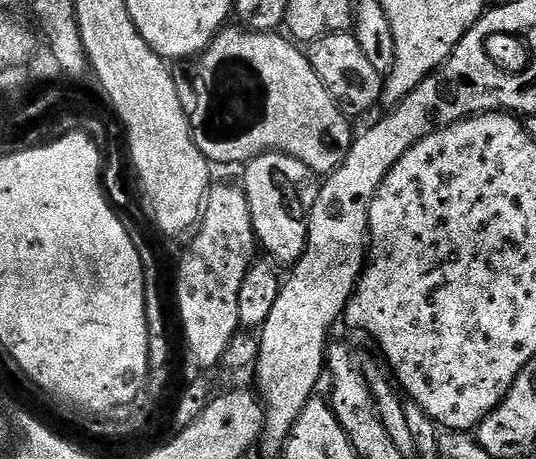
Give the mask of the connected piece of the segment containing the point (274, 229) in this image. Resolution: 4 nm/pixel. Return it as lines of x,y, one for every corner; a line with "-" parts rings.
278,152
254,158
246,163
244,170
247,171
243,174
241,189
249,200
249,212
258,245
262,249
264,246
276,263
298,262
307,247
309,208
319,195
320,179
301,160

